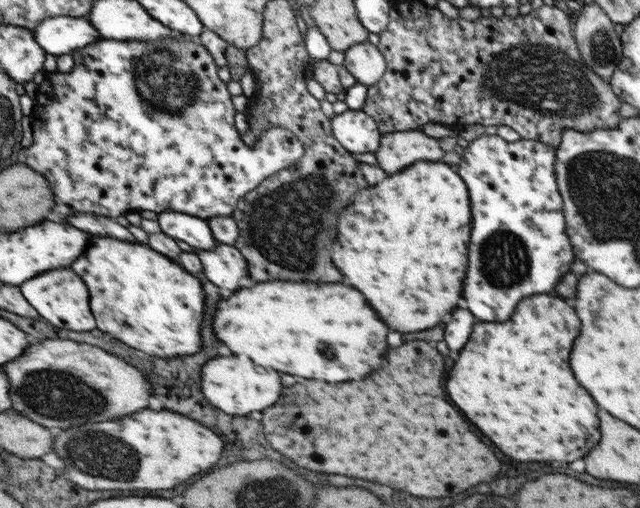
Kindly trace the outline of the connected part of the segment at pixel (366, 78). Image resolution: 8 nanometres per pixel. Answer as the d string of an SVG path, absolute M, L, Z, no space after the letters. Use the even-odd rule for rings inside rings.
M369 41L354 44L343 51L342 65L357 83L365 87L377 83L386 70L386 59Z

